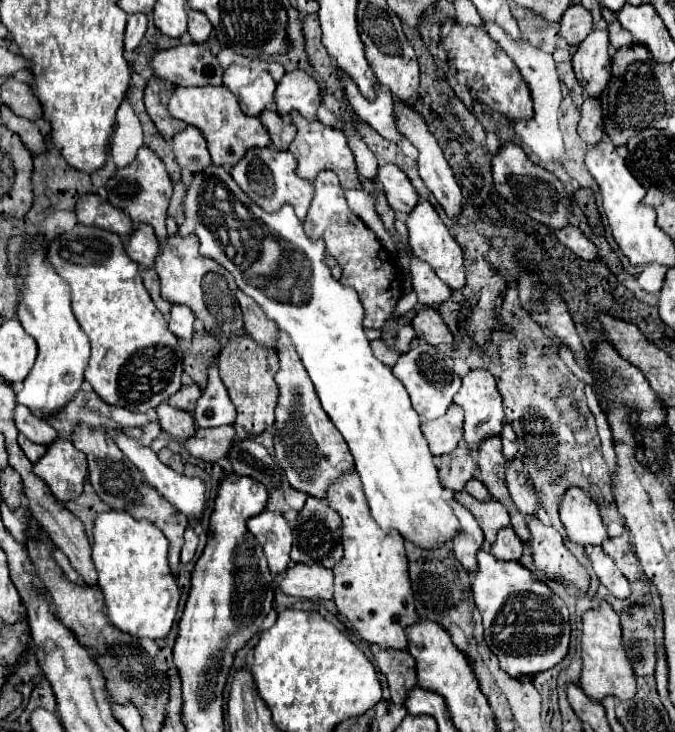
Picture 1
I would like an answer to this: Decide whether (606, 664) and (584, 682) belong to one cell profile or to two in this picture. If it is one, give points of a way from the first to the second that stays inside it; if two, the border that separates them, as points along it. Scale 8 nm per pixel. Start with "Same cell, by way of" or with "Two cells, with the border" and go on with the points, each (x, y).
Same cell, by way of (600, 682)

